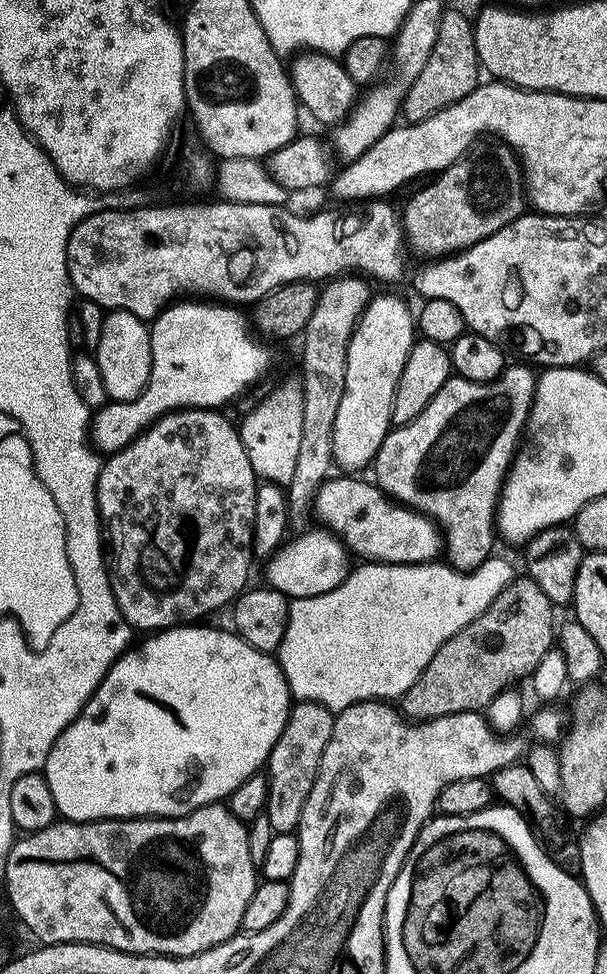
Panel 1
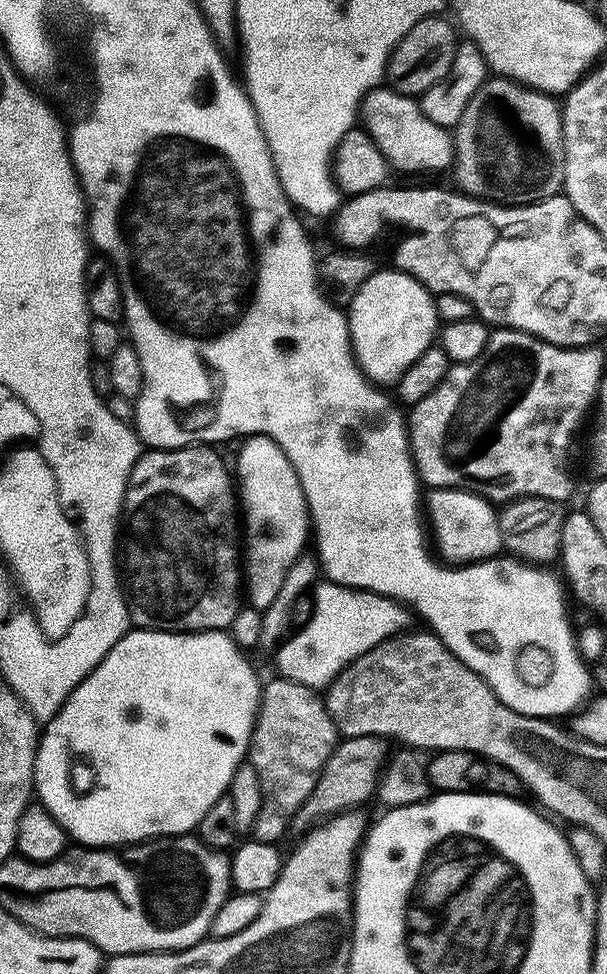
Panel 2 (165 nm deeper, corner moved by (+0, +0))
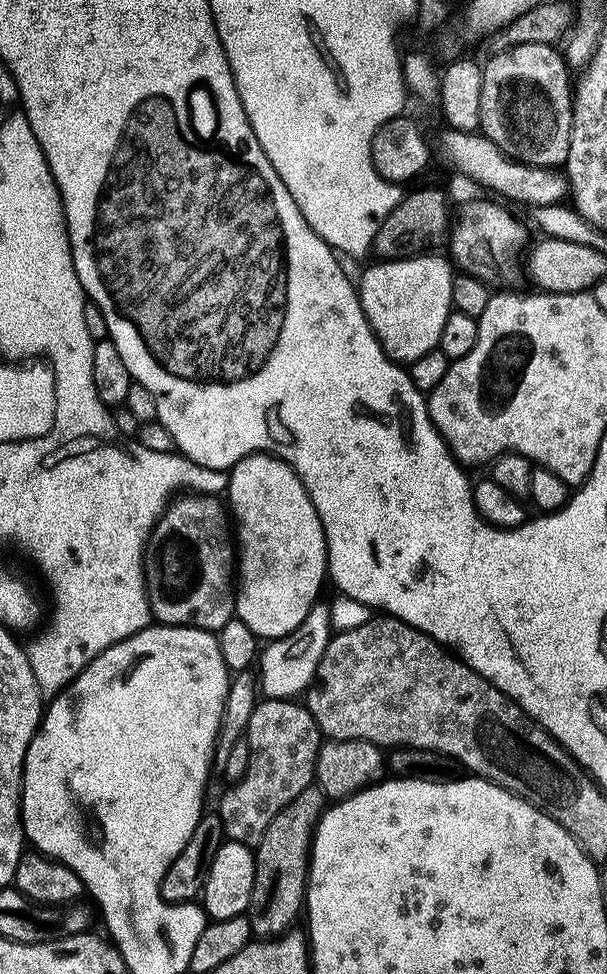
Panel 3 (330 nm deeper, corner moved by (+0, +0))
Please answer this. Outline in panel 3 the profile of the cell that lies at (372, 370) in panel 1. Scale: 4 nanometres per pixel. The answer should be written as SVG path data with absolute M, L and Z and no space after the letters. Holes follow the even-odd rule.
M425 254L417 259L381 261L368 269L362 280L358 282L358 291L362 310L380 339L380 345L387 350L393 360L404 366L411 366L422 354L437 351L442 338L442 330L446 330L446 322L452 317L453 278L456 275L453 263L437 254Z

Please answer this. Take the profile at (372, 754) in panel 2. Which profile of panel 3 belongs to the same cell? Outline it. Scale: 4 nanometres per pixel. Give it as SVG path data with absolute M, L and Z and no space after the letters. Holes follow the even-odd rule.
M307 788L274 822L270 830L262 834L262 842L255 848L256 873L250 906L246 913L251 922L253 937L257 941L274 941L284 937L297 927L296 919L301 919L306 908L308 895L308 865L312 859L312 840L316 827L326 811L326 797L319 788Z

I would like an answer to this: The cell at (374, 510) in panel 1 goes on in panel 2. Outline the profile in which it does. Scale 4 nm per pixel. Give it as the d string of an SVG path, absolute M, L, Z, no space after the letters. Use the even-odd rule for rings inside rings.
M440 488L429 496L427 493L426 516L430 521L430 532L435 547L436 544L440 547L439 559L449 566L467 566L495 560L505 551L504 531L497 505L481 493L480 496L476 492L463 492L460 488Z

